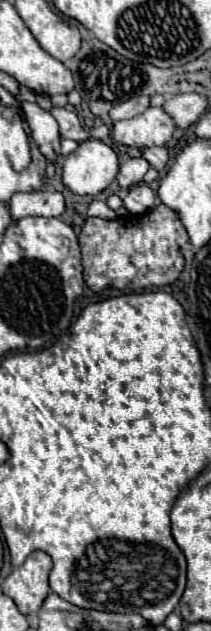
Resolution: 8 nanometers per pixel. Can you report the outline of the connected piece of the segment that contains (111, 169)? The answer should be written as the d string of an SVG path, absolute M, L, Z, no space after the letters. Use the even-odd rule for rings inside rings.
M99 139L83 141L63 163L63 183L77 195L97 195L105 191L117 173L117 151Z

